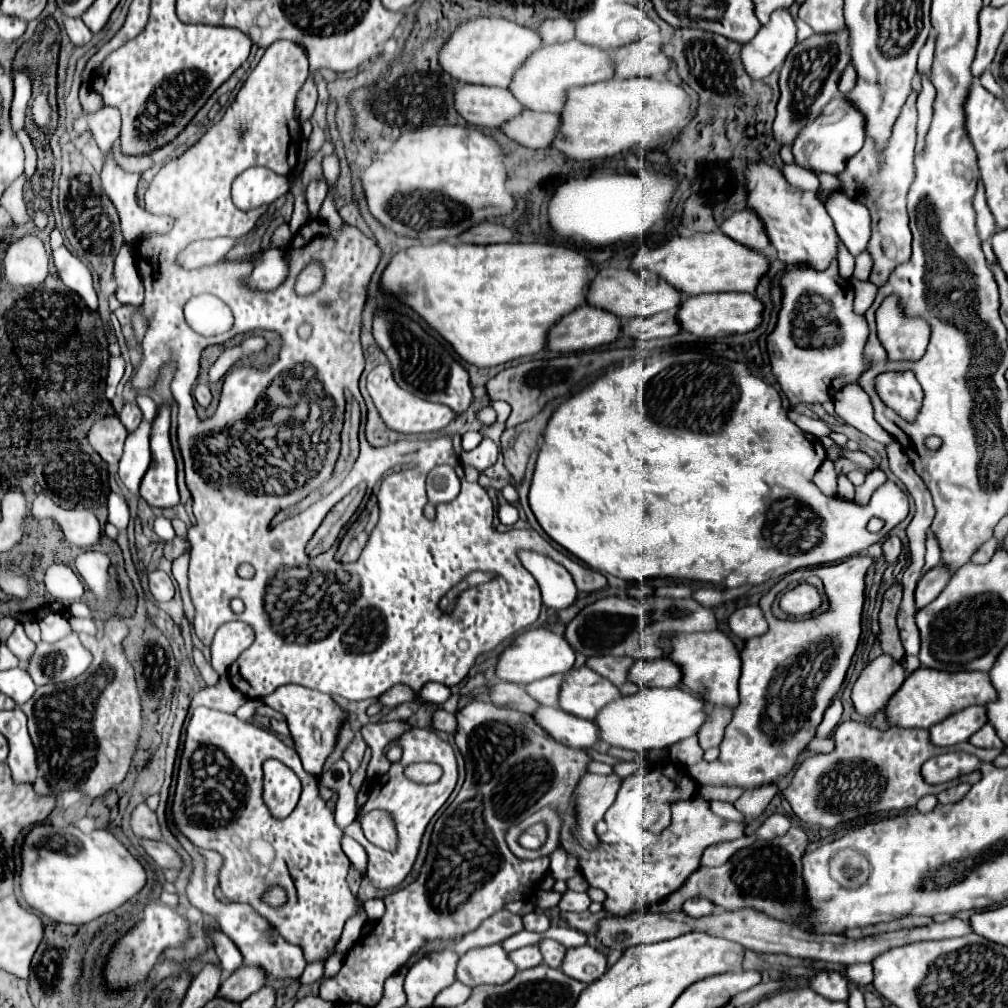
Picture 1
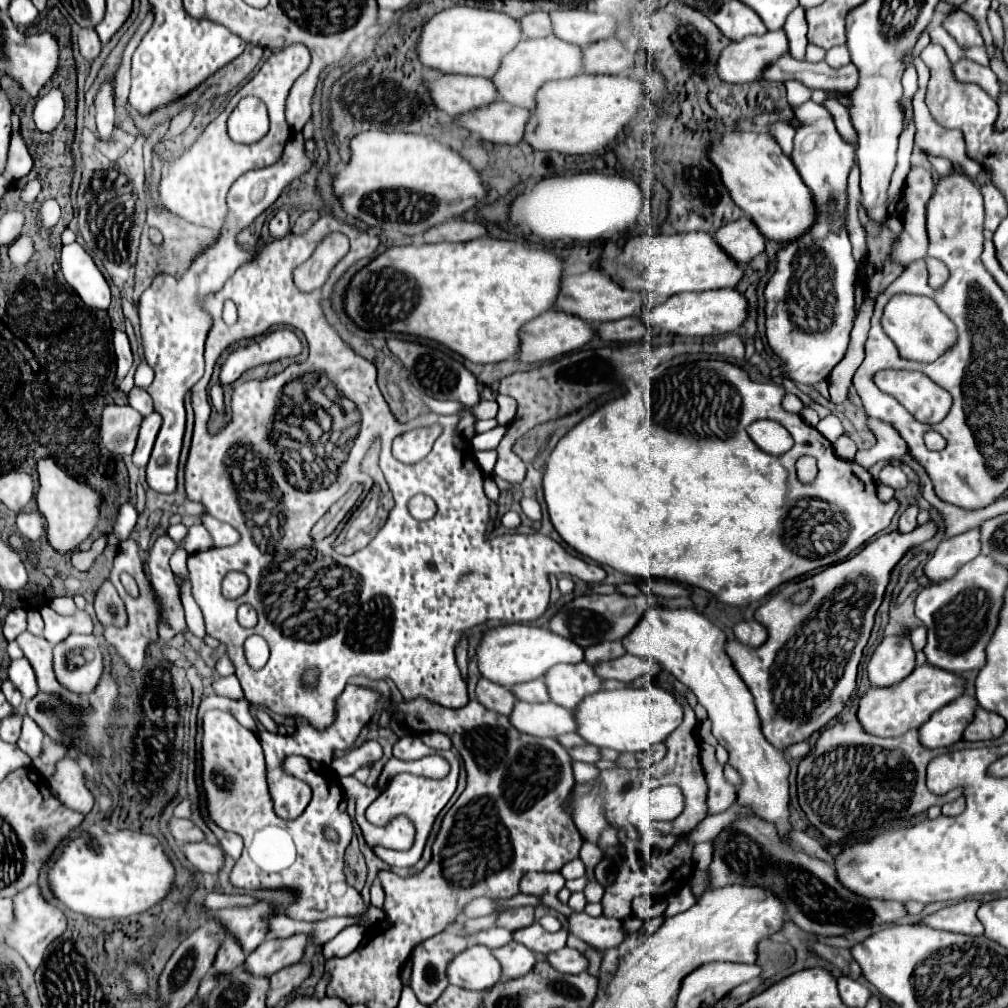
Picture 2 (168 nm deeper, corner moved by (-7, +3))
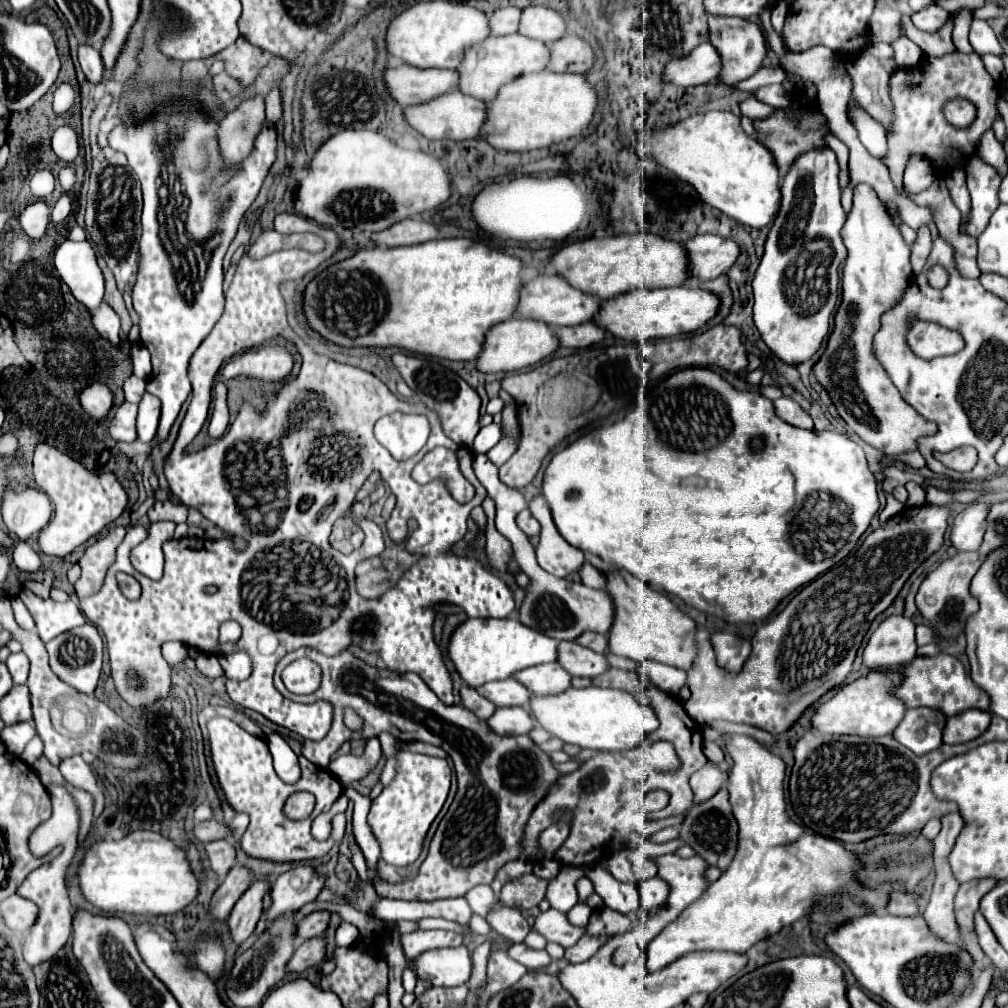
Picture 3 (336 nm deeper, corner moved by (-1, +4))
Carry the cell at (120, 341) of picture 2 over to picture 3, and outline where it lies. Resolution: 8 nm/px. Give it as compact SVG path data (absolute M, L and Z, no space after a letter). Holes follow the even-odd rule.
M101 301L99 309L95 309L91 317L95 331L101 333L111 345L119 345L119 315L105 301Z

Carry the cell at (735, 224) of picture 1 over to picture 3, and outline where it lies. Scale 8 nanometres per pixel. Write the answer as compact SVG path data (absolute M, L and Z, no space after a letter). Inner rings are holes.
M695 235L685 241L689 253L689 271L695 281L711 281L727 273L739 255L739 245L719 235Z

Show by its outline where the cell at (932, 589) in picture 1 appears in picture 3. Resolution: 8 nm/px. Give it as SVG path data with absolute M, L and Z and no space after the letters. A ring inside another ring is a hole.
M971 503L967 509L963 509L955 521L953 521L953 531L951 531L951 543L957 551L977 551L983 533L987 529L987 513L989 505L987 503Z

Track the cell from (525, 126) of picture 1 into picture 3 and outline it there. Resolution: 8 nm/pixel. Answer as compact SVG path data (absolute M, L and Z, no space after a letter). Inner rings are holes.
M451 91L443 93L443 97L435 97L435 101L425 101L423 105L405 107L403 117L407 117L407 123L427 139L463 141L479 137L479 129L483 127L485 121L485 105L483 101L471 95L463 95L461 91Z

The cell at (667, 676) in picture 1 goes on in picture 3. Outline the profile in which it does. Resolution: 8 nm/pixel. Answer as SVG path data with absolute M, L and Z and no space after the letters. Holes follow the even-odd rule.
M561 641L557 663L573 677L595 677L609 669L609 663L601 653L577 645L577 641Z

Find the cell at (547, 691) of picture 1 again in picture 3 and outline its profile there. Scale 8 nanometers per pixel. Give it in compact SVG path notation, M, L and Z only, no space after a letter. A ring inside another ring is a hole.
M515 679L489 681L479 689L481 697L487 697L495 707L527 707L531 693Z

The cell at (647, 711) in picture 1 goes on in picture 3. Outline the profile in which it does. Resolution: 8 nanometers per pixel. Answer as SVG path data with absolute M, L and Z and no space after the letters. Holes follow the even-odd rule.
M585 687L585 689L567 689L555 697L531 695L529 701L531 715L535 721L547 729L553 737L563 743L577 745L581 749L597 751L621 751L643 745L643 735L653 733L659 727L657 715L651 705L643 699L633 697L627 691L603 689L603 687Z

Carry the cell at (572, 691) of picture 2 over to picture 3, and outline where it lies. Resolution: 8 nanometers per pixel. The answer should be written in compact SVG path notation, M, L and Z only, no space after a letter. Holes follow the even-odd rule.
M543 663L523 669L523 673L515 675L515 679L519 679L521 685L527 685L527 689L535 695L555 695L571 687L571 675L559 663Z

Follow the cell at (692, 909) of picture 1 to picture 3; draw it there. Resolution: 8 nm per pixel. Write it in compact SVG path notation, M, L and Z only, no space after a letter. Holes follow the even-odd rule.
M651 877L639 883L639 893L641 893L641 903L645 909L657 909L667 899L669 885L659 877Z

